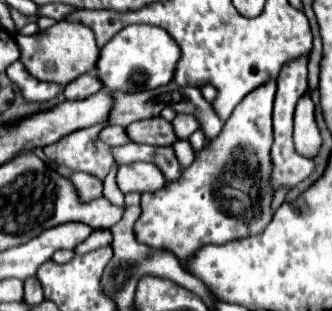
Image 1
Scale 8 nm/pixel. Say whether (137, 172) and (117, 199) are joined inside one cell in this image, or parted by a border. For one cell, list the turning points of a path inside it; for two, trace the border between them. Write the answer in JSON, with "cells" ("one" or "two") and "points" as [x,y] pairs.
{"cells":"two","points":[[119,166],[115,176],[115,180],[117,186],[119,187],[119,190],[123,194],[125,194]]}

